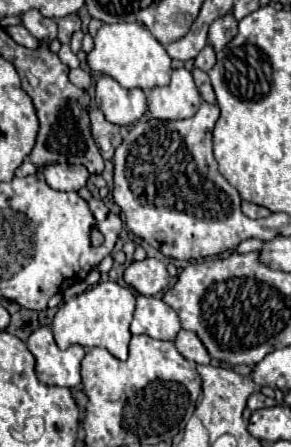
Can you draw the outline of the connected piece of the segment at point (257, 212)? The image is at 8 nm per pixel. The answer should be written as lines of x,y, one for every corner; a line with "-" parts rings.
243,201
241,207
243,207
243,213
245,213
247,217
251,217
251,219
261,219
261,217
269,217
269,215
271,215
269,209
259,207
259,205
255,205
255,203
247,203
247,201

